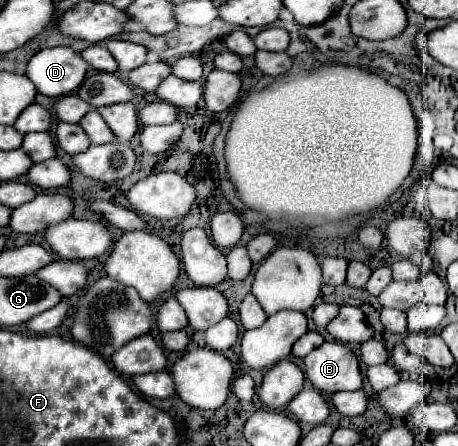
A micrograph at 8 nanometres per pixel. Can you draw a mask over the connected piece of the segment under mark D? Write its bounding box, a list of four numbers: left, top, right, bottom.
[27,46,87,96]

